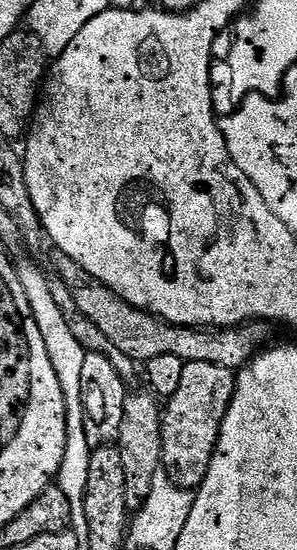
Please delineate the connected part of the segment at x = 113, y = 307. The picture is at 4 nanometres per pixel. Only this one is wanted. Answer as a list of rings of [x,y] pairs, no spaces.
[[[59,254],[54,267],[57,278],[68,285],[72,297],[76,300],[76,309],[92,321],[92,325],[100,328],[100,333],[120,349],[135,364],[144,365],[152,357],[164,357],[167,353],[172,353],[172,357],[180,357],[183,363],[192,361],[208,361],[208,365],[224,365],[224,369],[235,373],[247,367],[251,361],[258,356],[258,352],[263,350],[271,342],[271,324],[266,321],[255,321],[252,323],[241,323],[239,327],[220,327],[217,329],[203,329],[201,327],[181,327],[175,323],[164,323],[156,315],[150,315],[146,311],[136,309],[128,305],[108,285],[96,281],[92,273],[80,269],[72,257]]]

